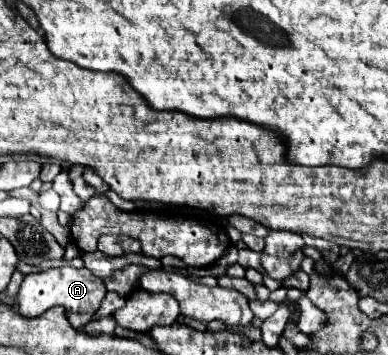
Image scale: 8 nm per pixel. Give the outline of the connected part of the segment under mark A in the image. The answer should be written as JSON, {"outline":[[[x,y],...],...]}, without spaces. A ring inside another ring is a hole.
{"outline":[[[71,266],[51,268],[45,272],[25,276],[25,280],[21,282],[19,294],[17,294],[17,310],[23,316],[33,318],[33,316],[39,316],[53,306],[63,306],[71,326],[75,330],[81,330],[87,322],[93,320],[93,314],[97,312],[105,292],[107,290],[105,290],[103,280],[97,278],[95,274],[91,274],[87,268],[71,268]]]}

